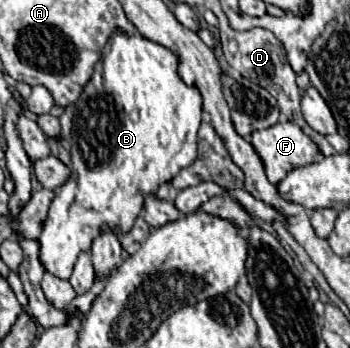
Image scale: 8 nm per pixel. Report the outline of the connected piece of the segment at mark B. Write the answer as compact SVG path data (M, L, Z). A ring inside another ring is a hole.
M115 33L111 35L111 39L107 41L105 49L103 49L103 57L101 61L95 65L95 73L91 77L91 81L85 85L79 101L75 103L75 119L73 119L73 131L71 131L71 171L73 175L69 177L69 181L65 185L59 187L59 191L55 193L55 199L49 207L49 217L43 225L43 233L39 237L39 245L41 245L41 263L45 265L45 269L61 279L69 279L71 277L71 271L73 271L73 265L79 257L79 253L83 251L89 251L91 249L91 243L95 237L99 237L105 229L119 229L123 233L131 231L137 215L141 213L143 209L143 203L145 203L145 197L147 195L155 195L159 185L163 183L169 183L181 169L189 167L195 157L197 157L197 129L201 125L201 93L195 89L195 87L189 87L181 81L179 73L177 73L177 57L173 55L173 51L169 51L167 47L163 45L157 45L149 39L143 39L141 35L125 35L125 33Z

